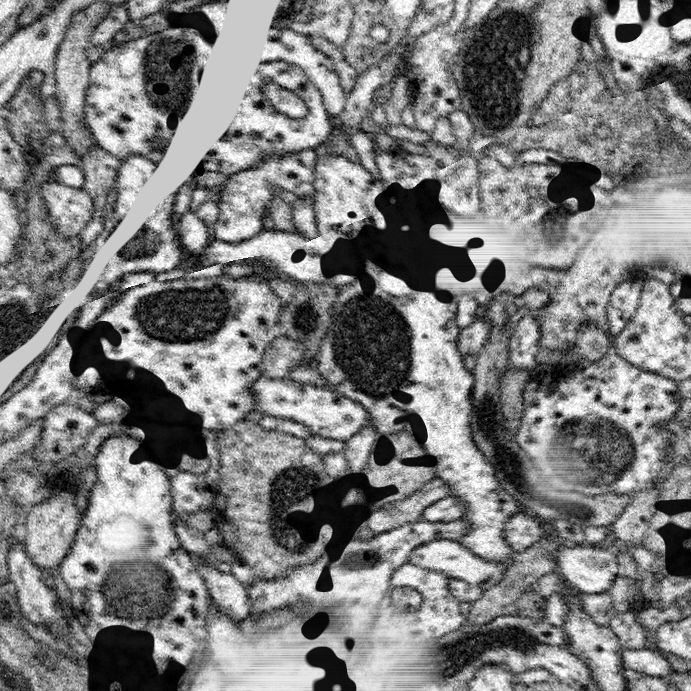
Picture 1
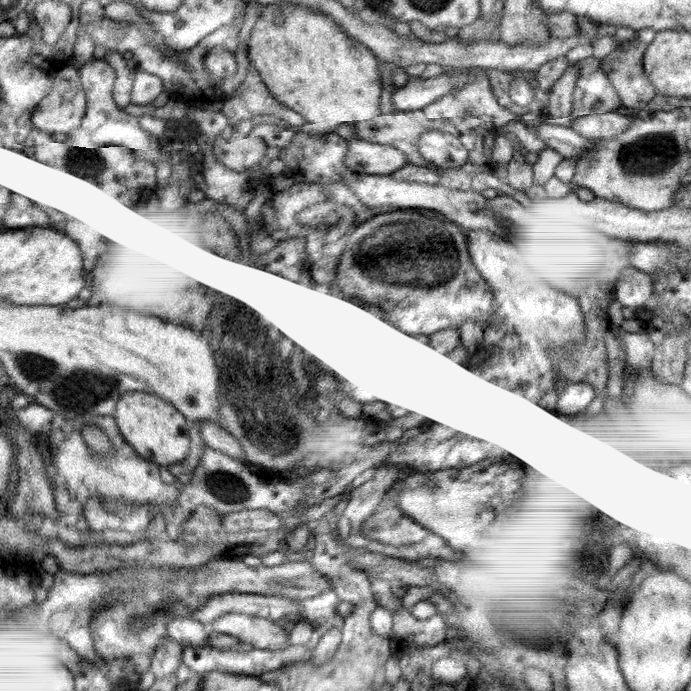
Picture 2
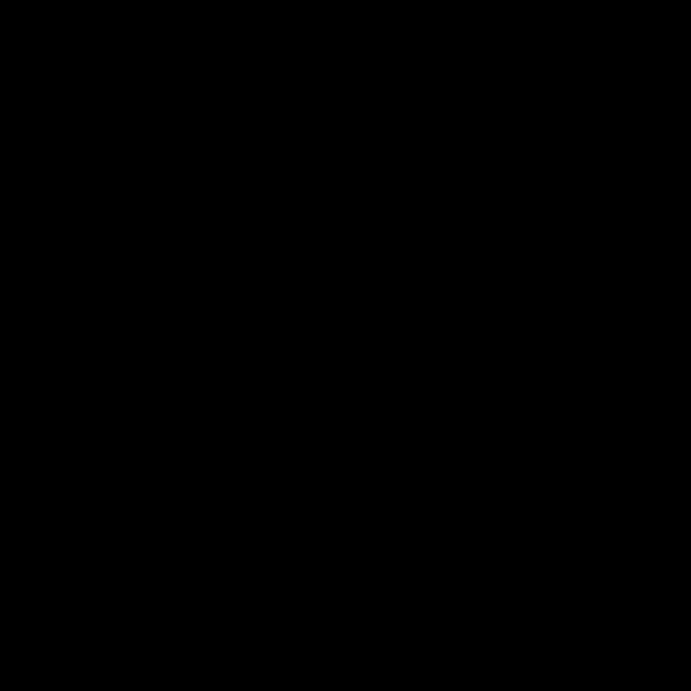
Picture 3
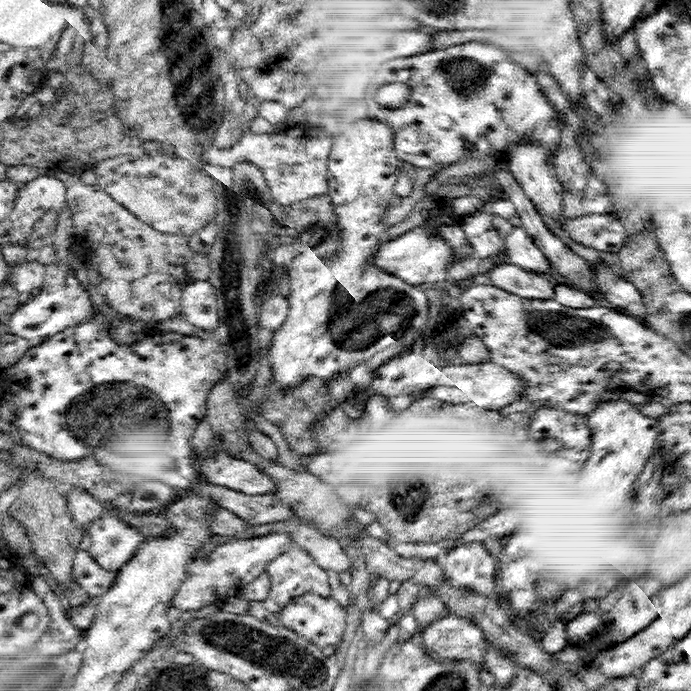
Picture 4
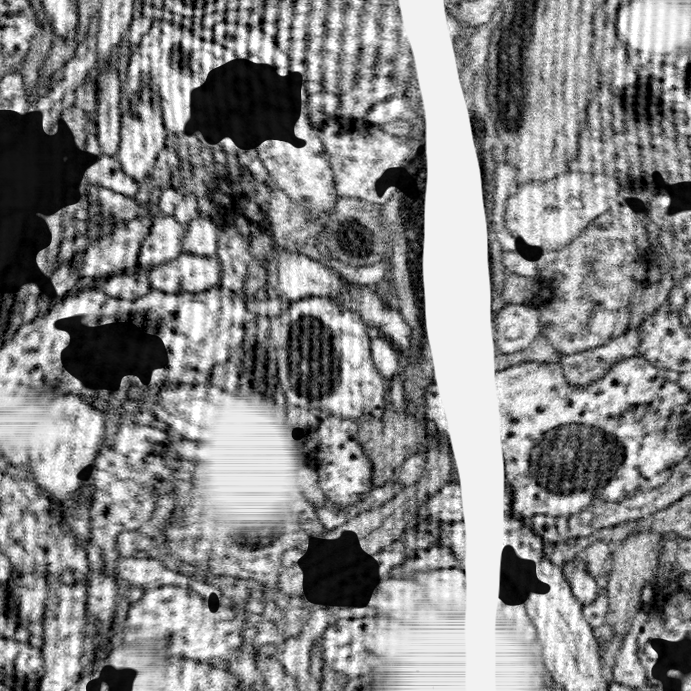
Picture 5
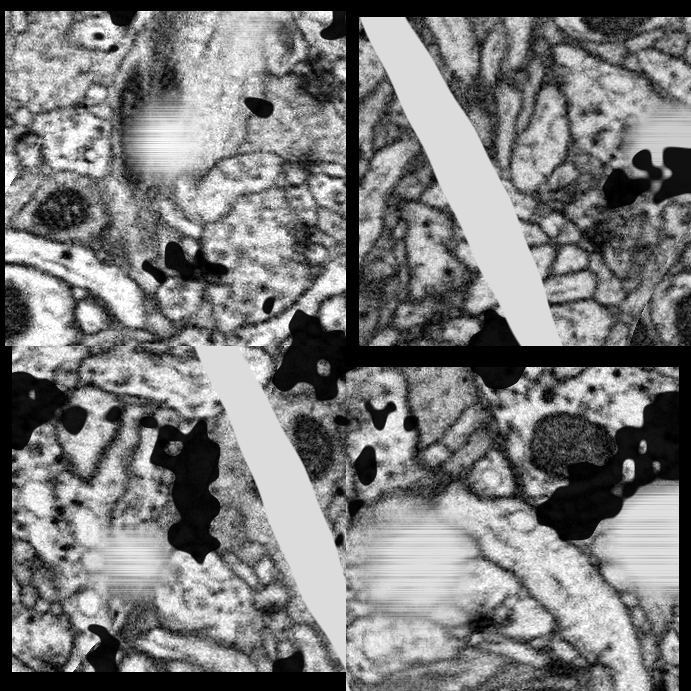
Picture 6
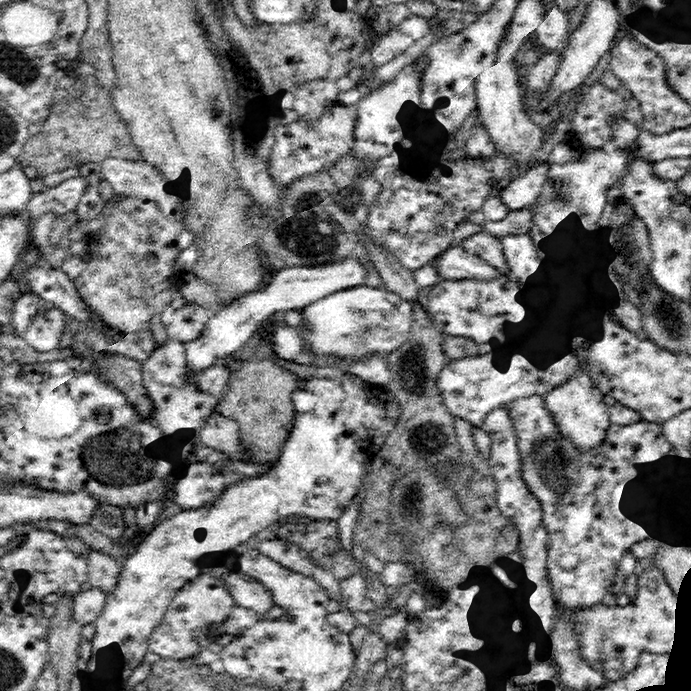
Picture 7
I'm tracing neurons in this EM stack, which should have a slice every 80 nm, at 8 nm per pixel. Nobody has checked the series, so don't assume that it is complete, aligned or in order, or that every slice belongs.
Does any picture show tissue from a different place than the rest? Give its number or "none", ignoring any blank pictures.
2

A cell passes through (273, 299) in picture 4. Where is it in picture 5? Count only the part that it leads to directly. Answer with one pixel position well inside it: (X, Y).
(387, 360)

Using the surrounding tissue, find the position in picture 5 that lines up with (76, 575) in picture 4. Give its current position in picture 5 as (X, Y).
(610, 607)

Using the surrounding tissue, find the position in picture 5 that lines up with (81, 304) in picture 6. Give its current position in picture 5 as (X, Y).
(370, 349)

